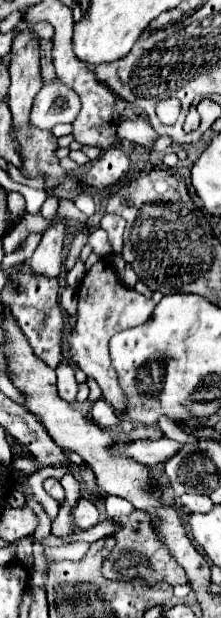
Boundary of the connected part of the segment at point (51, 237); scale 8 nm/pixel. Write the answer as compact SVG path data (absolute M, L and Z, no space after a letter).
M56 219L42 235L42 241L38 245L38 249L34 251L32 259L30 259L30 267L36 273L48 275L48 277L56 277L62 269L62 249L64 249L64 241L68 237L70 225L66 223L66 219Z

